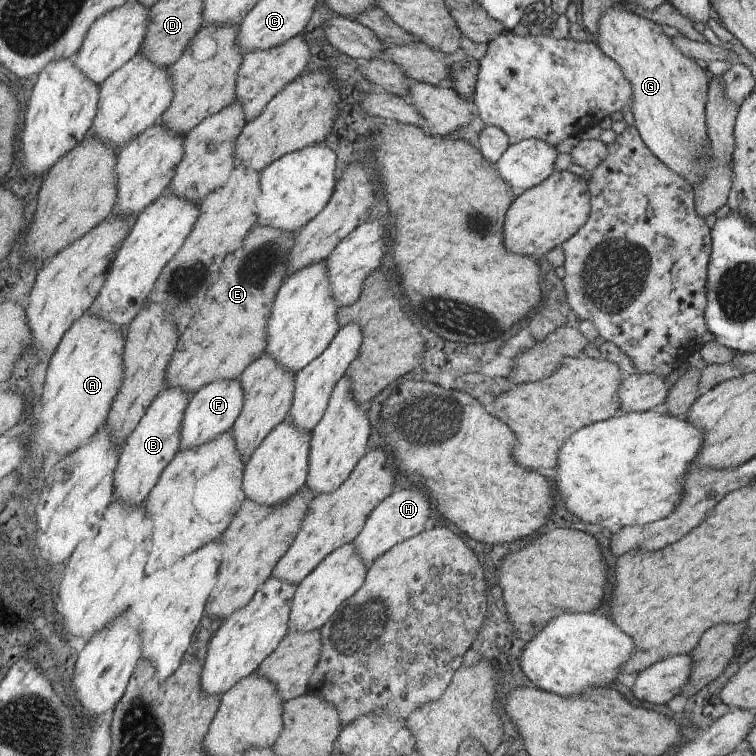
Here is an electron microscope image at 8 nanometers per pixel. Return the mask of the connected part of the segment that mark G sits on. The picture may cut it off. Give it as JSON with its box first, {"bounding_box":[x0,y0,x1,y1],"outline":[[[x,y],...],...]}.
{"bounding_box":[597,4,709,185],"outline":[[[626,4],[610,6],[603,10],[598,21],[597,42],[610,59],[616,60],[625,70],[628,83],[628,99],[633,102],[632,114],[636,127],[639,128],[643,140],[665,164],[683,176],[692,185],[705,177],[708,170],[707,140],[705,132],[704,106],[707,100],[709,80],[703,70],[687,56],[681,48],[677,48],[674,38],[662,32],[662,25],[655,20],[634,14]]]}

